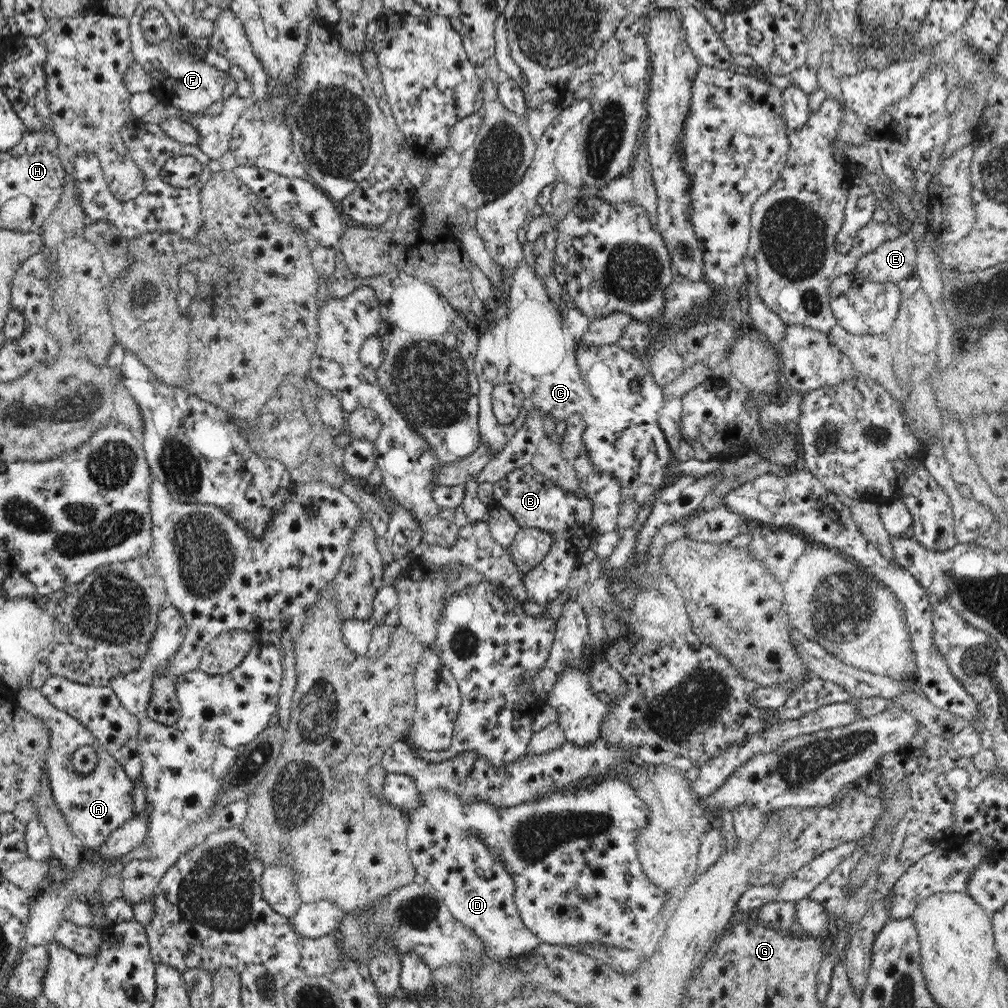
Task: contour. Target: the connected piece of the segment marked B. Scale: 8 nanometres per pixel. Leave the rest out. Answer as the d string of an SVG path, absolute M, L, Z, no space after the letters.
M528 469L508 473L493 489L497 494L496 502L508 510L520 528L540 529L554 537L549 555L545 557L543 564L533 568L530 576L524 579L528 605L535 610L543 609L568 590L580 562L596 550L598 533L591 525L592 502L582 494L581 489L570 491L565 484L558 486L543 474L533 476Z

